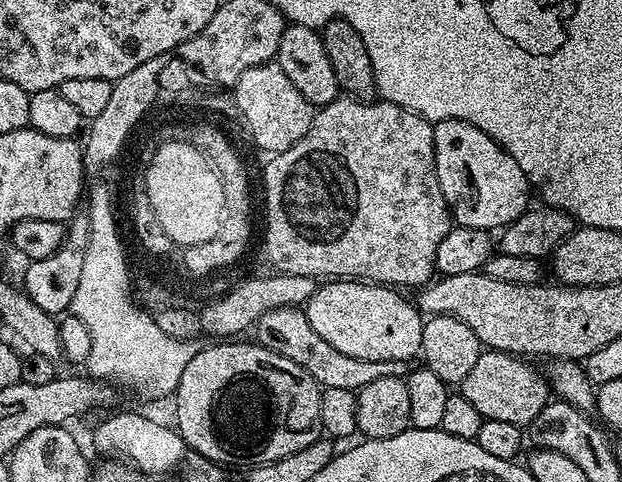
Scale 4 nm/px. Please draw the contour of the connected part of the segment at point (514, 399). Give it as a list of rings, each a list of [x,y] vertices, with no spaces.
[[[484,351],[476,359],[471,373],[462,380],[460,392],[483,419],[496,419],[503,423],[516,423],[529,427],[532,419],[544,411],[546,402],[551,400],[552,390],[543,374],[530,365],[529,360],[512,353]]]

